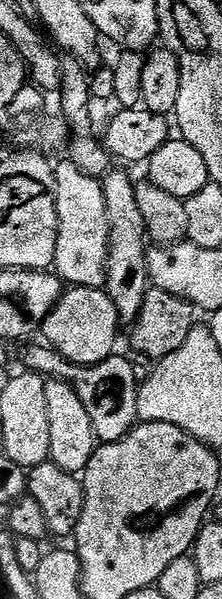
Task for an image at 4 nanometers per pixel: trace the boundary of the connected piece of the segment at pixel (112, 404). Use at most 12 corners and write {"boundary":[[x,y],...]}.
{"boundary":[[30,342],[24,370],[70,383],[101,443],[137,426],[139,375],[121,353],[80,367]]}

